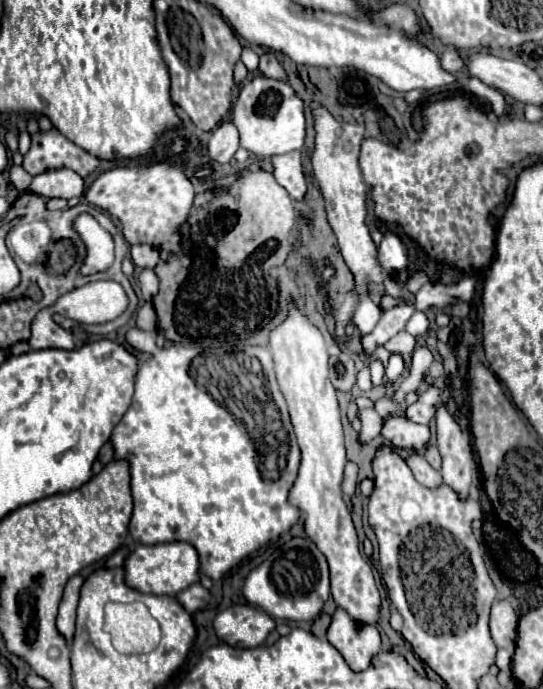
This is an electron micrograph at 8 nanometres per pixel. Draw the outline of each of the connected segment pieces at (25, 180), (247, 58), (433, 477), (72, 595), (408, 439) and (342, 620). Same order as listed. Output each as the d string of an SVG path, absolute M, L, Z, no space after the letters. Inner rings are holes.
M13 165L11 171L9 171L9 179L11 179L11 183L13 183L19 191L27 191L27 187L29 187L29 183L31 183L33 177L31 177L23 167Z
M245 47L245 49L243 49L243 53L241 53L241 61L245 63L245 67L247 67L249 71L257 71L257 63L259 63L259 55L257 55L255 51L251 51L249 47Z
M409 453L409 455L407 455L407 465L411 467L411 471L413 471L413 475L415 475L415 479L417 479L419 483L423 483L423 485L427 485L427 487L437 487L437 485L441 483L441 473L435 471L435 469L425 461L423 455L419 455L419 453Z
M75 575L67 581L65 593L63 593L63 599L59 605L59 613L57 613L57 631L59 631L59 635L65 637L67 645L71 645L73 635L75 635L75 611L77 611L81 585L83 585L83 577L79 577L79 575Z
M389 417L383 423L381 435L395 447L407 451L421 451L429 441L429 427L411 423L407 417Z
M345 609L333 613L327 639L353 671L367 669L371 659L381 651L379 629L371 623L359 625Z

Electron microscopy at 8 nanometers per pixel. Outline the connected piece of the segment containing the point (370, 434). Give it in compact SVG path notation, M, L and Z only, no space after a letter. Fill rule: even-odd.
M363 409L363 411L359 411L359 419L363 423L363 427L359 431L359 439L363 443L369 443L381 431L381 417L375 411L371 411L371 409Z

